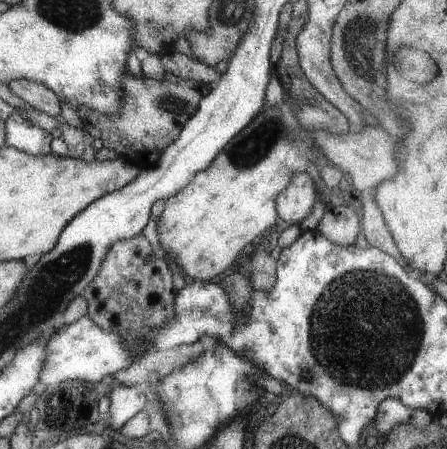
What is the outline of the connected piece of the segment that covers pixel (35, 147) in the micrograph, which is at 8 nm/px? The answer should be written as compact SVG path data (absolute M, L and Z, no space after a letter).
M16 110L5 122L7 142L10 147L16 147L29 155L50 154L52 134L40 126L24 119Z

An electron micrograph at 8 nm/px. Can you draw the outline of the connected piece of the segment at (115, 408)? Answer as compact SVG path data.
M124 385L114 391L108 391L110 399L109 419L112 429L121 430L123 424L132 418L146 406L146 395L140 393L135 387L125 387Z

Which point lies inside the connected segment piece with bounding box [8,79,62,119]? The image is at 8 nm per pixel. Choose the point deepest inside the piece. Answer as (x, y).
(39, 96)

